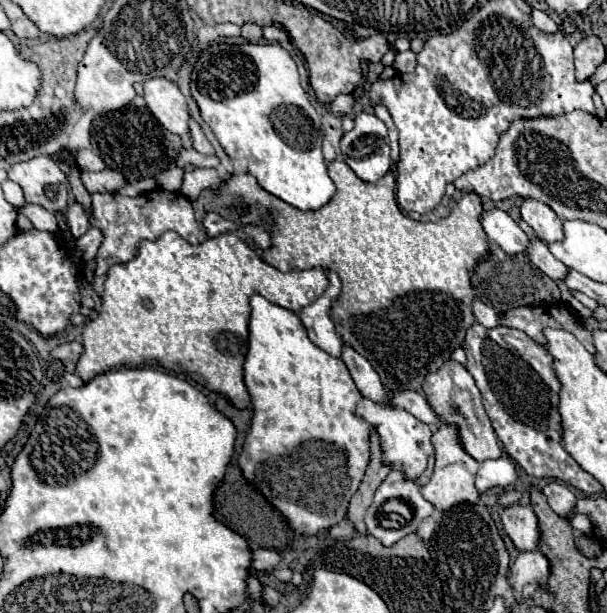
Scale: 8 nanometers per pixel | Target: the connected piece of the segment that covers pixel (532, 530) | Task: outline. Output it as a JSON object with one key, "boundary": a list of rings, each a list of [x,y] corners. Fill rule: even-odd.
{"boundary":[[[511,505],[503,509],[501,523],[519,551],[535,551],[539,541],[537,517],[529,505]]]}

